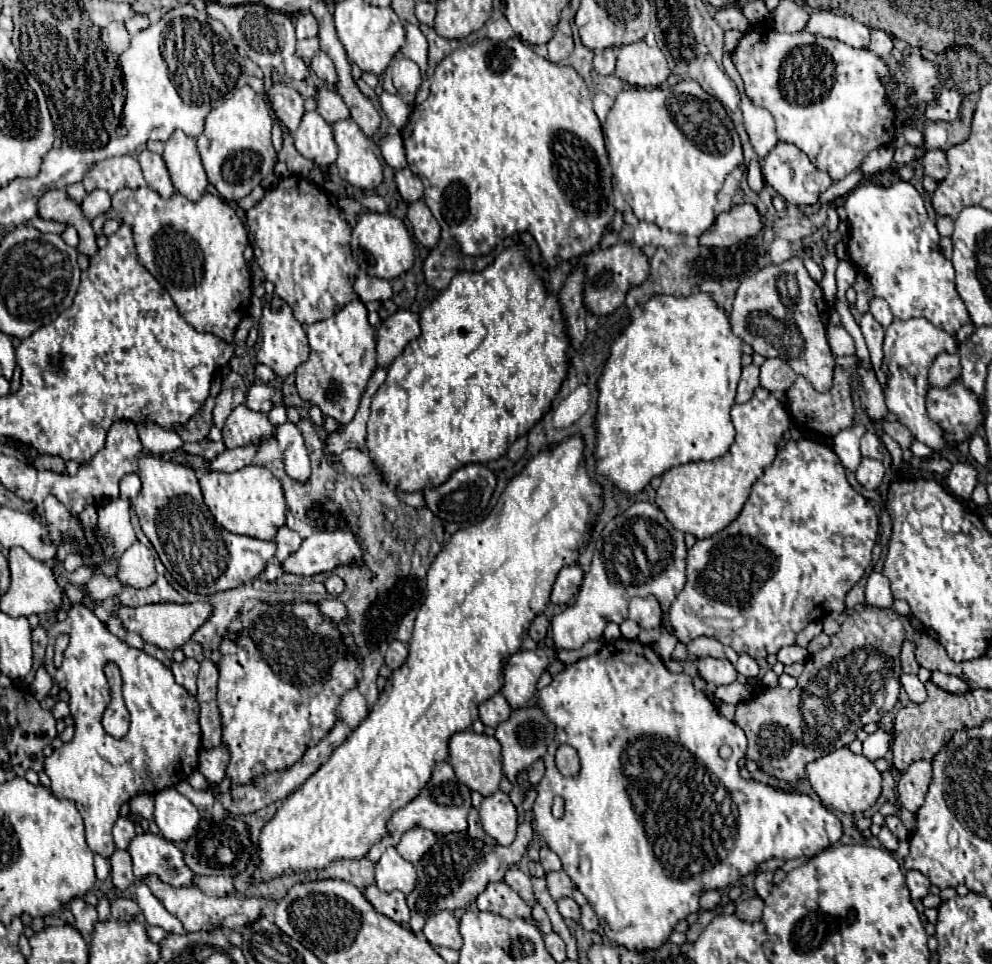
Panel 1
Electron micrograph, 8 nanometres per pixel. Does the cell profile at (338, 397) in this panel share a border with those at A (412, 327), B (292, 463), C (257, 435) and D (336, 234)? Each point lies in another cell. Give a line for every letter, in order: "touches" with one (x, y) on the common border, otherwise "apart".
A: touches (375, 348)
B: apart
C: apart
D: touches (333, 315)

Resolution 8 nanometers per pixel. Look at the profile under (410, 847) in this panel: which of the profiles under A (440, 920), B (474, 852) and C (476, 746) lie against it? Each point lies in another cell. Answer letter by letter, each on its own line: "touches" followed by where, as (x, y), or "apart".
A: apart
B: touches (427, 849)
C: apart

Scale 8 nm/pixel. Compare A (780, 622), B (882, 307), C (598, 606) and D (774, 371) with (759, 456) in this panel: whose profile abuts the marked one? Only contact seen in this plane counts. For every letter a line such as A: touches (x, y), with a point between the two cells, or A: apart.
A: touches (744, 502)
B: apart
C: touches (668, 520)
D: touches (768, 390)

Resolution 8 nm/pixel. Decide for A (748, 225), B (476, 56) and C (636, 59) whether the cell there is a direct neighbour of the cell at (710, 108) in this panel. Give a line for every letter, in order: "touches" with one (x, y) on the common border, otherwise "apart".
A: touches (716, 218)
B: touches (608, 159)
C: touches (650, 86)

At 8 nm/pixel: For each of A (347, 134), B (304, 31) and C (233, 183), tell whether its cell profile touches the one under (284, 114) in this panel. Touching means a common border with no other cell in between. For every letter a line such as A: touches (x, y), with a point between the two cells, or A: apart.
A: apart
B: apart
C: touches (270, 107)

